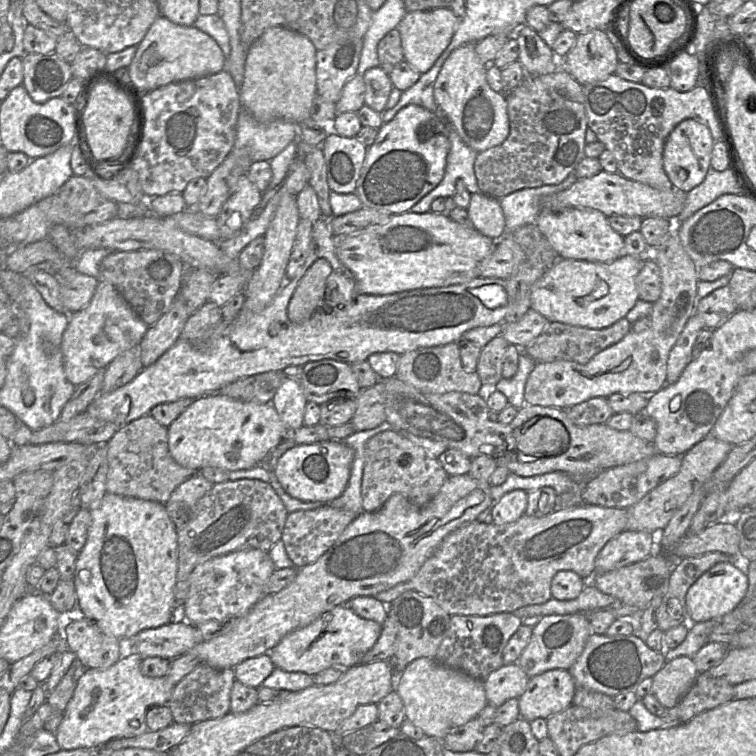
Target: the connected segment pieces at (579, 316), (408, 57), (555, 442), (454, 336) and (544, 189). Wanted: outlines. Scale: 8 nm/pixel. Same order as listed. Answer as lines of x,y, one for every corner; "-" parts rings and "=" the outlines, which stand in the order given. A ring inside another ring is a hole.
622,255
611,262
559,258
532,286
531,308
550,323
601,329
625,318
639,299
636,277
646,257
=
450,8
407,12
397,26
404,61
421,75
428,72
450,44
456,26
456,16
=
543,417
532,426
513,431
517,448
526,455
551,457
563,453
569,445
569,434
557,420
=
322,217
317,220
312,225
312,240
310,244
310,251
306,258
306,261
302,265
302,267
298,270
296,276
285,282
283,287
280,289
278,294
275,296
273,301
262,311
258,313
252,313
252,312
240,312
238,315
231,321
225,321
222,320
214,330
214,332
211,334
210,339
207,343
207,348
204,350
197,349
193,347
189,342
185,340
178,339
174,345
172,345
163,355
161,355
156,362
154,362
152,365
143,368
135,378
133,378
130,382
125,384
124,386
121,386
111,392
108,393
99,393
99,395
87,406
85,412
97,419
113,422
117,425
123,425
124,423
129,424
132,421
135,421
139,418
142,418
144,416
150,416
151,412
158,406
161,406
163,404
169,404
174,403
176,401
179,401
181,399
190,398
190,399
196,399
198,397
204,396
204,395
210,395
217,393
222,387
225,385
234,382
236,380
253,376
260,373
270,372
270,371
283,371
285,368
289,366
304,366
308,362
315,362
319,360
338,360
340,362
348,363
350,365
354,363
359,363
366,361
368,357
374,353
380,353
380,352
395,352
399,355
403,355
406,352
414,351
420,348
427,348
427,347
435,347
435,346
442,346
446,345
451,342
458,342
463,334
476,327
486,327
491,326
496,323
501,323
505,320
505,316
508,312
509,307
509,295
507,290
507,282
504,279
501,278
486,278
486,277
477,277
474,278
466,283
462,284
456,284
456,285
450,285
447,287
434,287
434,288
423,288
423,289
415,289
415,290
409,290
409,291
403,291
400,293
395,294
388,294
388,295
370,295
370,294
364,294
358,289
357,281
353,273
340,261
337,251
336,251
336,237
332,232
331,225
330,225
329,218
-
318,259
325,259
329,262
331,266
331,273
327,277
326,280
326,289
325,294
323,297
323,300
320,302
320,305
317,307
317,309
314,311
312,316
309,320
306,322
303,322
301,324
296,324
290,321
288,317
288,306
290,303
290,300
299,286
302,278
305,276
309,268
318,260
=
574,170
560,184
525,188
499,199
507,231
535,223
542,211
542,201
548,196
568,189
576,180
578,179

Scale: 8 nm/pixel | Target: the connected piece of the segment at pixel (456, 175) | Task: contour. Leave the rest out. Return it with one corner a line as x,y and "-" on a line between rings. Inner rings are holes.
450,125
450,150
446,159
442,182
420,200
410,211
415,214
431,212
432,203
439,197
453,197
457,192
467,190
471,194
480,192
474,171
478,153
468,147

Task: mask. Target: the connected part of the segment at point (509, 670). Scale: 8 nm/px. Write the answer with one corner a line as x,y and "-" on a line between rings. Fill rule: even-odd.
517,663
503,665
484,680
488,704
498,708
510,699
518,699
526,691
529,680

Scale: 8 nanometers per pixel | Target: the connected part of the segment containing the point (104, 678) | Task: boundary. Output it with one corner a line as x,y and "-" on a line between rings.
128,643
128,650
126,650
122,655
122,658
120,658
111,667
109,667
107,669
92,669
92,668
90,668
85,671
85,673
79,678
79,680
77,682
73,696
63,713
62,722
59,725
57,731
55,732
56,741
62,750
73,750
73,749
78,749
78,748
86,748
86,749
97,751
98,749
103,748
108,742
110,742
112,740
116,740
116,739
120,739
120,738
132,738
132,737
142,735
148,731
148,727
147,727
146,721
145,721
145,716
146,716
148,709
150,709
153,706
160,706
160,705
165,705
165,704
167,705
167,703
172,695
175,685
170,682
170,680
167,678
167,676
155,677
155,678
144,676
141,673
142,660
143,660
143,658
141,657
141,655
139,653
137,653
133,649
129,649
129,643

